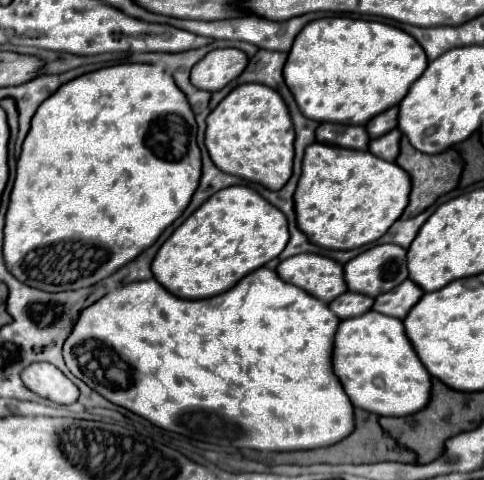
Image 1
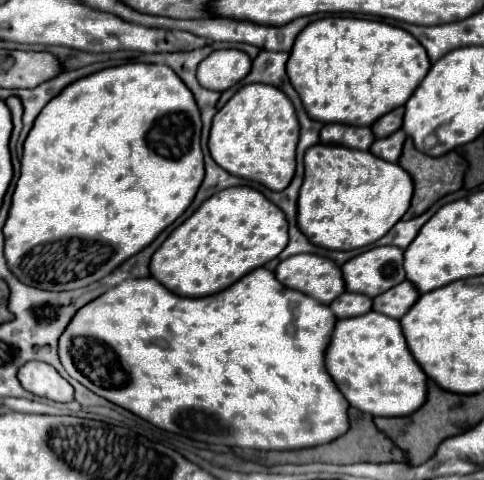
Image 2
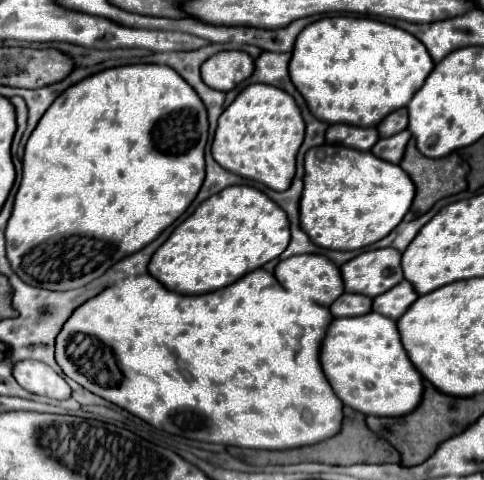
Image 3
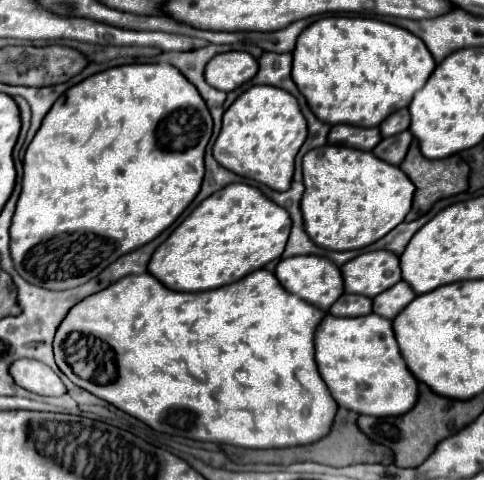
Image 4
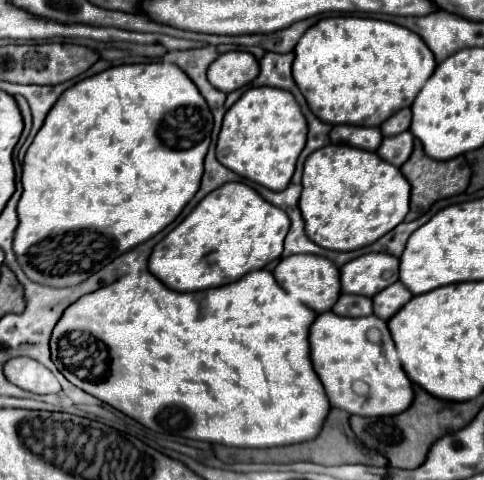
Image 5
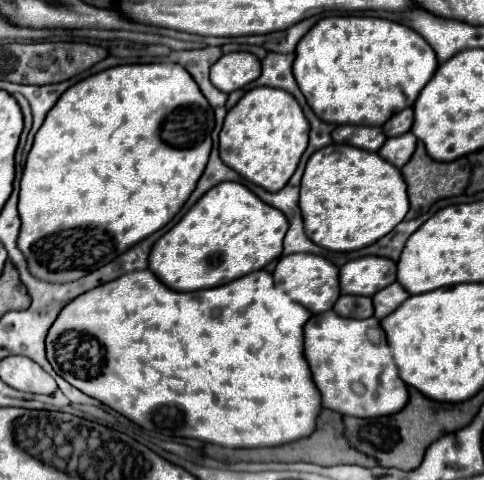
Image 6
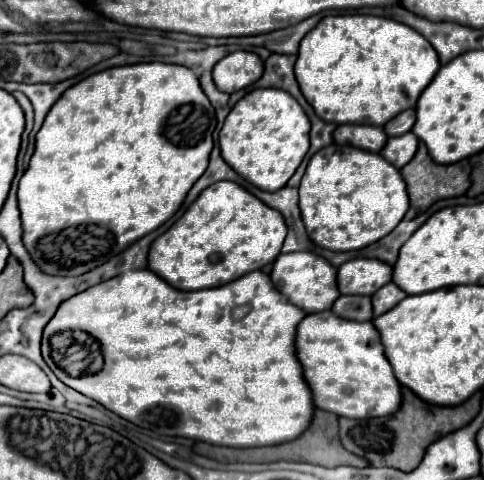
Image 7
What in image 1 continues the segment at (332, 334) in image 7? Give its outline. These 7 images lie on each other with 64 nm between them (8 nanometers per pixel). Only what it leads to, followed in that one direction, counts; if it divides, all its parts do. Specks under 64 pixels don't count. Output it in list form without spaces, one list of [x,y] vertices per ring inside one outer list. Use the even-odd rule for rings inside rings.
[[[376,310],[340,322],[334,336],[332,370],[352,404],[378,416],[416,414],[430,398],[430,374],[406,338],[404,324]]]

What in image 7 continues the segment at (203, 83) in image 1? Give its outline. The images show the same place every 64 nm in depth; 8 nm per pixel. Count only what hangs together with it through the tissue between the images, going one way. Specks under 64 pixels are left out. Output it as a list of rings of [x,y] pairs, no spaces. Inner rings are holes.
[[[244,50],[224,56],[212,72],[214,84],[228,94],[248,88],[262,74],[264,74],[264,62],[260,60],[260,56],[254,52],[244,52]]]

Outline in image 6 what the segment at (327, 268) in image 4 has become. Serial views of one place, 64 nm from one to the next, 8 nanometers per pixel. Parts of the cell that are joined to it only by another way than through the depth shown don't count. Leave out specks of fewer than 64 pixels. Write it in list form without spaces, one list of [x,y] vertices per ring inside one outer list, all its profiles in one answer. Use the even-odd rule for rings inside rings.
[[[288,254],[288,256],[282,256],[278,260],[276,270],[274,270],[272,276],[274,276],[276,286],[282,292],[286,292],[294,302],[304,306],[310,314],[332,310],[334,302],[340,296],[338,268],[330,260],[326,260],[322,256],[316,256],[316,254]]]

